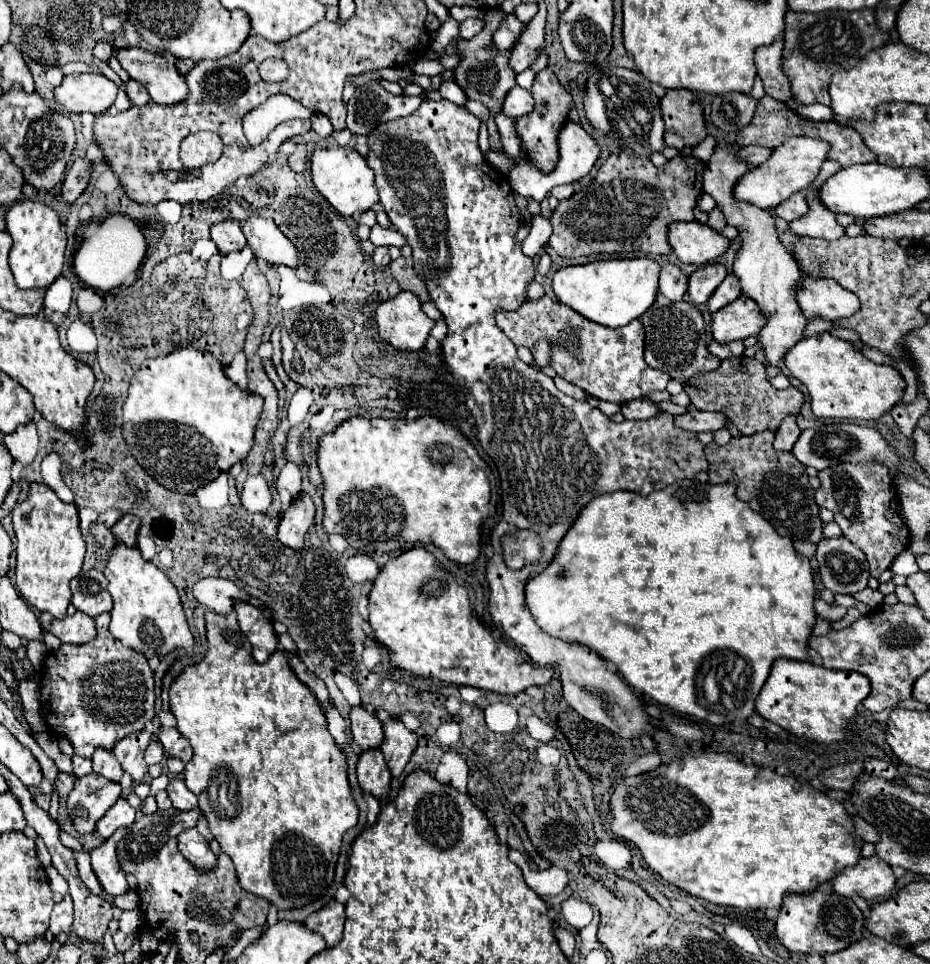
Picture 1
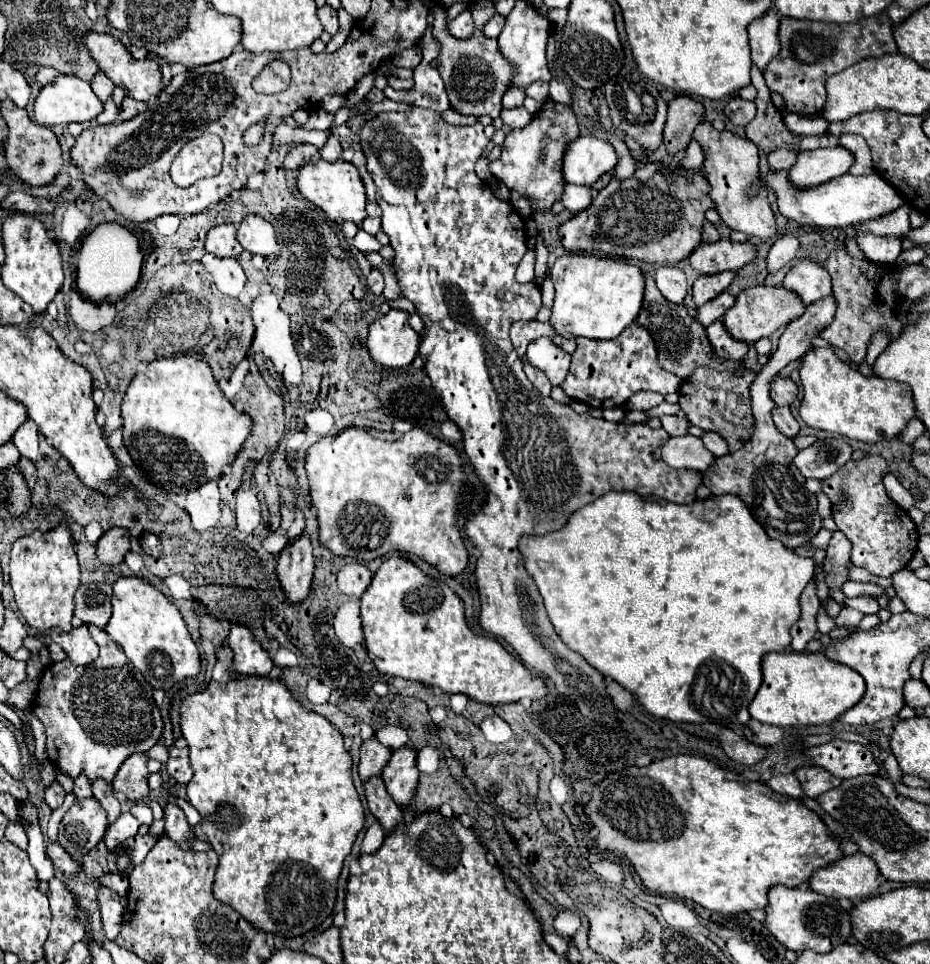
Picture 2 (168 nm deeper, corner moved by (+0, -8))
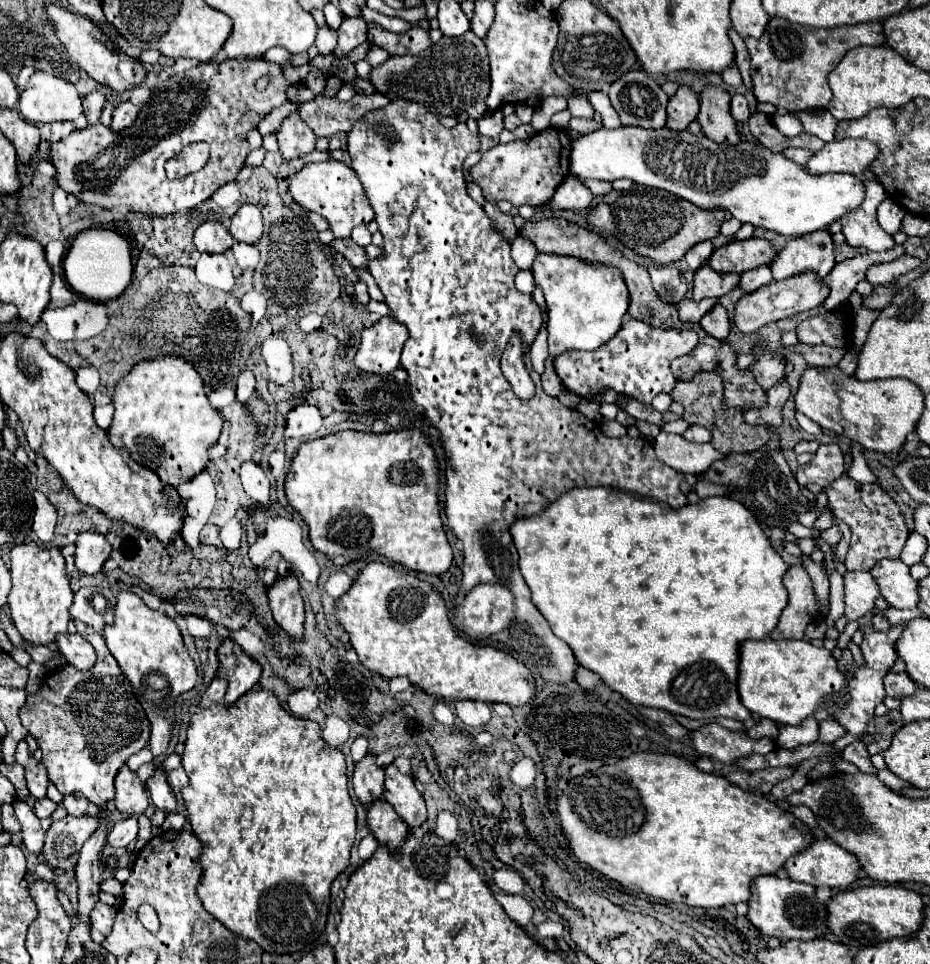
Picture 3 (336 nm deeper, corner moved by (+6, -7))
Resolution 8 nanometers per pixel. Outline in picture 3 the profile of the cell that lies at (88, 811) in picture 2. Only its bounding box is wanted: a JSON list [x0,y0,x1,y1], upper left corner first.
[43,816,99,870]

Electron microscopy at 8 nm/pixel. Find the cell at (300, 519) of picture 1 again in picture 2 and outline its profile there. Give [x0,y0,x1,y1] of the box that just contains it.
[277,535,313,603]

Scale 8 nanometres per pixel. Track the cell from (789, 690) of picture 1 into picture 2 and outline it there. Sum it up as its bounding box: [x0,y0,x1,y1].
[749,651,865,727]

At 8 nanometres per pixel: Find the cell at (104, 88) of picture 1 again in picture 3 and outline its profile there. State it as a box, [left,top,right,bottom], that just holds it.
[19,72,83,122]

